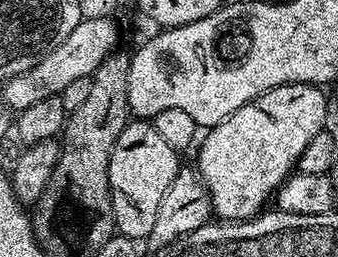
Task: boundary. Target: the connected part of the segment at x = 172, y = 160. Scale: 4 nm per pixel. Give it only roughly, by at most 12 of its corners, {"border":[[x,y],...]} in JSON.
{"border":[[127,121],[108,164],[115,231],[149,239],[179,151]]}

